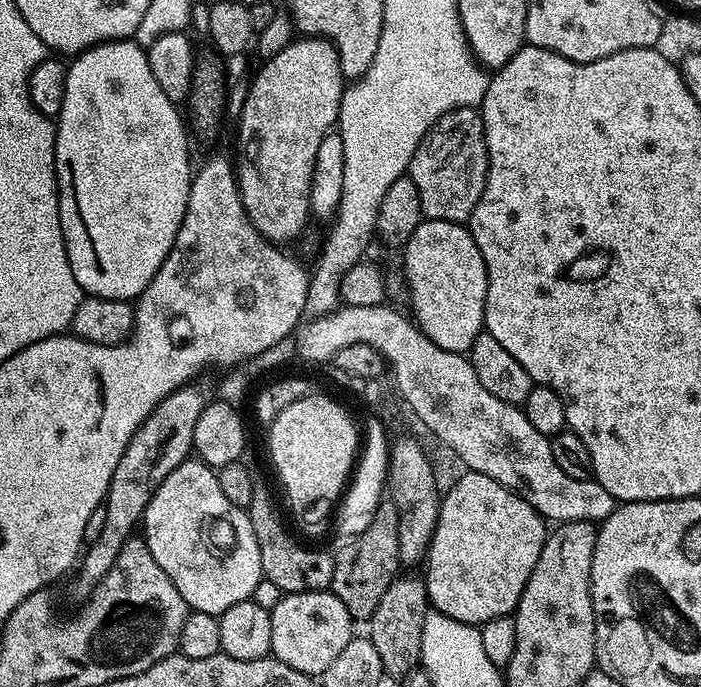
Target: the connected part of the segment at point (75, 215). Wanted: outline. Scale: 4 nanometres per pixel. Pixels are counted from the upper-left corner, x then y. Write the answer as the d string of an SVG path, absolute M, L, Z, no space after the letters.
M135 39L107 40L105 44L96 44L85 52L79 53L68 64L66 74L66 94L62 98L62 110L56 126L56 185L60 191L60 221L62 234L66 242L66 254L70 262L70 270L74 270L74 278L78 286L88 296L97 296L107 300L135 301L150 286L154 274L166 262L170 250L174 246L174 238L182 226L182 218L186 215L186 206L190 198L190 186L194 175L194 163L188 157L189 129L186 127L185 117L180 117L181 109L173 104L162 91L162 86L154 79L150 70L150 62L145 49L136 43Z

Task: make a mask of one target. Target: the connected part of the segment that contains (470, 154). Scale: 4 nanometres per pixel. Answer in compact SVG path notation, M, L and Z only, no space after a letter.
M475 108L447 112L421 140L407 175L418 186L421 213L427 219L464 224L472 216L478 198L482 198L488 177L488 147L484 137L484 120Z

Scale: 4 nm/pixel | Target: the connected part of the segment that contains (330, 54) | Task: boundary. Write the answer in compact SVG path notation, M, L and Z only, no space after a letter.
M319 36L293 39L291 44L278 50L278 54L267 57L263 63L252 85L247 85L244 109L238 117L238 183L246 214L260 237L272 246L288 246L284 244L298 239L310 221L314 158L318 158L318 146L322 146L322 138L326 138L326 134L337 127L346 81L336 47Z

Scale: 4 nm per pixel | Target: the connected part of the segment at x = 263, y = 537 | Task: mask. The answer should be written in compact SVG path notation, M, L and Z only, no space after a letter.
M263 482L257 483L254 498L246 509L254 538L258 538L258 554L262 558L263 579L274 582L281 593L323 592L331 589L334 574L334 559L331 555L319 556L316 552L307 552L290 533L284 529L276 508L272 505L272 496Z

